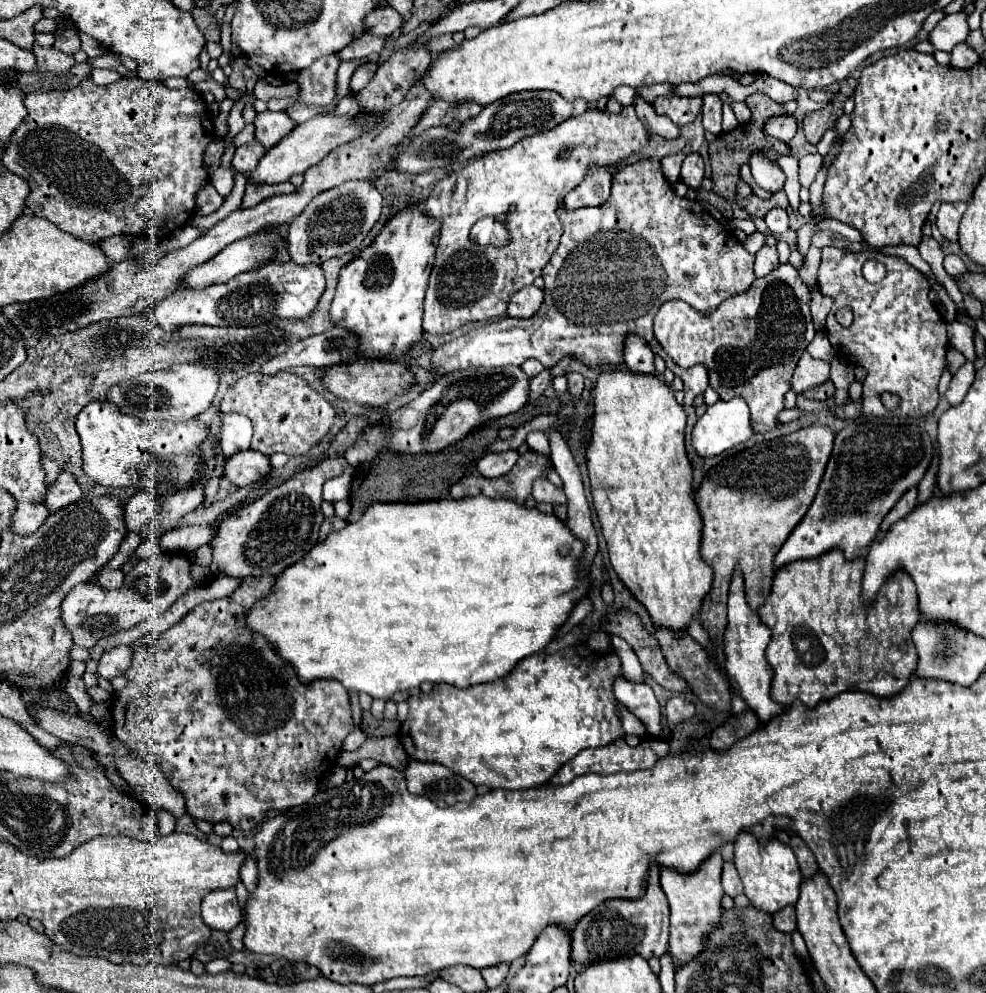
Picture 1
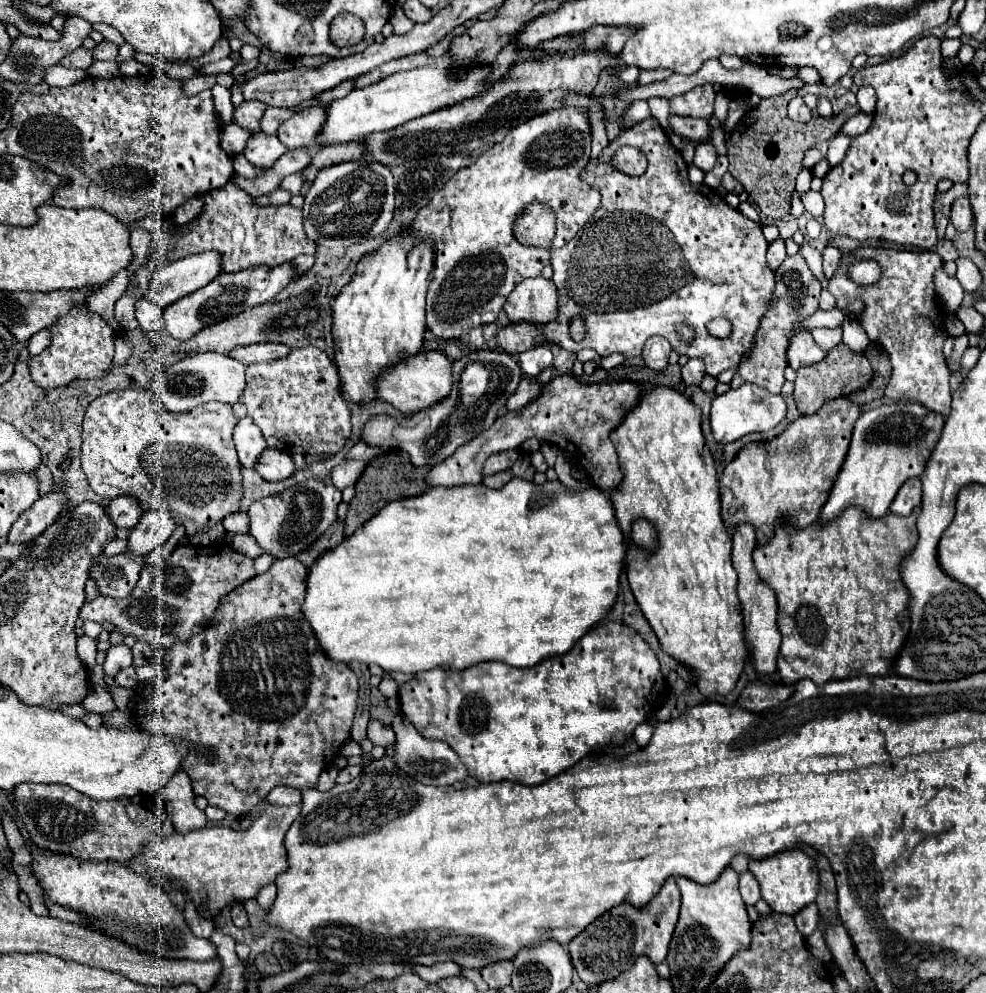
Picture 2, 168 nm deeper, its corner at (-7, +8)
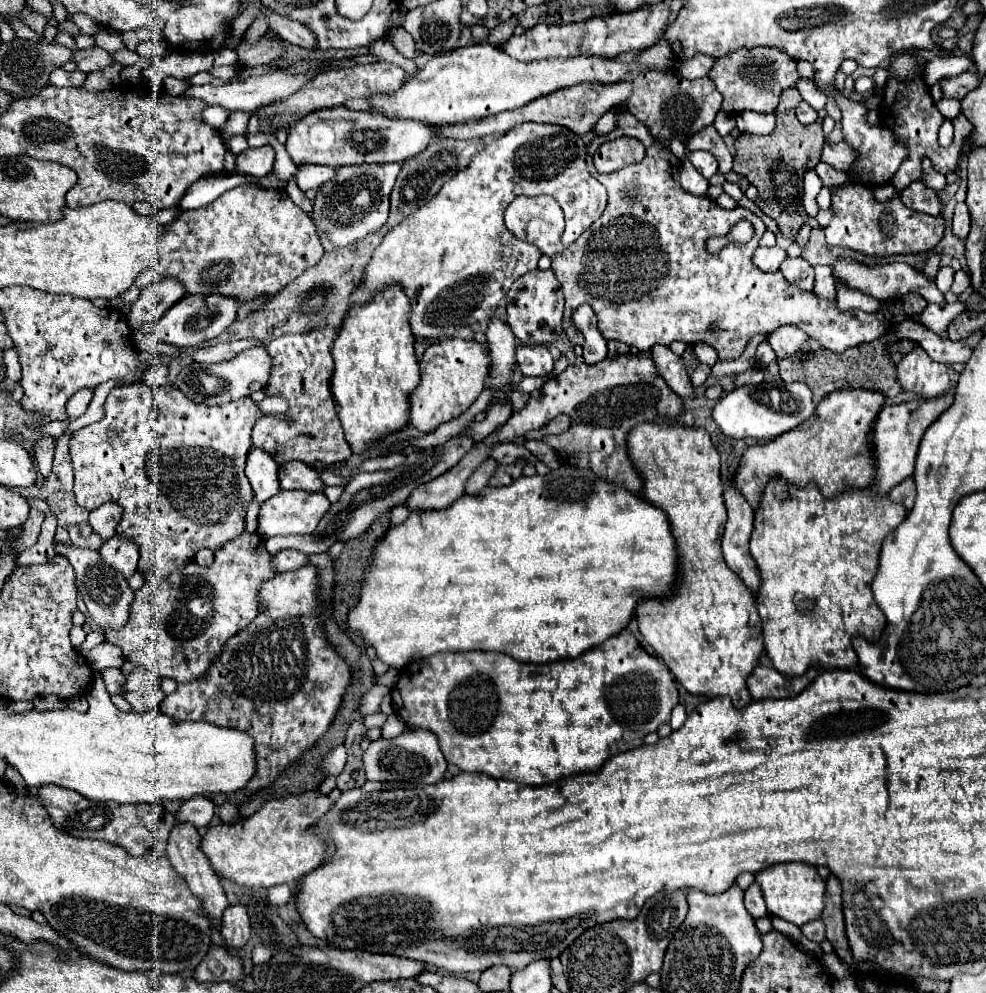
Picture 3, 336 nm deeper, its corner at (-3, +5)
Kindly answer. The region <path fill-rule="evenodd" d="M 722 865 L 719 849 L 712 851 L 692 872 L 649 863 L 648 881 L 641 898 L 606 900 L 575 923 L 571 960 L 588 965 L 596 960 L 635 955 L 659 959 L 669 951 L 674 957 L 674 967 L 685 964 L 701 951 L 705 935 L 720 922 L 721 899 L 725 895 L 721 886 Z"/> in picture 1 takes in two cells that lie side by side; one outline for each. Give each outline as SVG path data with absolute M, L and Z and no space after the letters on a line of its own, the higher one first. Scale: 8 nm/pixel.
M716 849L692 872L660 867L660 884L669 902L669 952L674 957L674 967L701 951L705 935L720 922L721 899L725 895L721 886L722 865L721 852Z
M649 863L648 881L641 898L606 900L580 918L572 929L571 960L588 965L596 960L635 955L659 959L669 951L669 902L662 891L659 876L659 865Z

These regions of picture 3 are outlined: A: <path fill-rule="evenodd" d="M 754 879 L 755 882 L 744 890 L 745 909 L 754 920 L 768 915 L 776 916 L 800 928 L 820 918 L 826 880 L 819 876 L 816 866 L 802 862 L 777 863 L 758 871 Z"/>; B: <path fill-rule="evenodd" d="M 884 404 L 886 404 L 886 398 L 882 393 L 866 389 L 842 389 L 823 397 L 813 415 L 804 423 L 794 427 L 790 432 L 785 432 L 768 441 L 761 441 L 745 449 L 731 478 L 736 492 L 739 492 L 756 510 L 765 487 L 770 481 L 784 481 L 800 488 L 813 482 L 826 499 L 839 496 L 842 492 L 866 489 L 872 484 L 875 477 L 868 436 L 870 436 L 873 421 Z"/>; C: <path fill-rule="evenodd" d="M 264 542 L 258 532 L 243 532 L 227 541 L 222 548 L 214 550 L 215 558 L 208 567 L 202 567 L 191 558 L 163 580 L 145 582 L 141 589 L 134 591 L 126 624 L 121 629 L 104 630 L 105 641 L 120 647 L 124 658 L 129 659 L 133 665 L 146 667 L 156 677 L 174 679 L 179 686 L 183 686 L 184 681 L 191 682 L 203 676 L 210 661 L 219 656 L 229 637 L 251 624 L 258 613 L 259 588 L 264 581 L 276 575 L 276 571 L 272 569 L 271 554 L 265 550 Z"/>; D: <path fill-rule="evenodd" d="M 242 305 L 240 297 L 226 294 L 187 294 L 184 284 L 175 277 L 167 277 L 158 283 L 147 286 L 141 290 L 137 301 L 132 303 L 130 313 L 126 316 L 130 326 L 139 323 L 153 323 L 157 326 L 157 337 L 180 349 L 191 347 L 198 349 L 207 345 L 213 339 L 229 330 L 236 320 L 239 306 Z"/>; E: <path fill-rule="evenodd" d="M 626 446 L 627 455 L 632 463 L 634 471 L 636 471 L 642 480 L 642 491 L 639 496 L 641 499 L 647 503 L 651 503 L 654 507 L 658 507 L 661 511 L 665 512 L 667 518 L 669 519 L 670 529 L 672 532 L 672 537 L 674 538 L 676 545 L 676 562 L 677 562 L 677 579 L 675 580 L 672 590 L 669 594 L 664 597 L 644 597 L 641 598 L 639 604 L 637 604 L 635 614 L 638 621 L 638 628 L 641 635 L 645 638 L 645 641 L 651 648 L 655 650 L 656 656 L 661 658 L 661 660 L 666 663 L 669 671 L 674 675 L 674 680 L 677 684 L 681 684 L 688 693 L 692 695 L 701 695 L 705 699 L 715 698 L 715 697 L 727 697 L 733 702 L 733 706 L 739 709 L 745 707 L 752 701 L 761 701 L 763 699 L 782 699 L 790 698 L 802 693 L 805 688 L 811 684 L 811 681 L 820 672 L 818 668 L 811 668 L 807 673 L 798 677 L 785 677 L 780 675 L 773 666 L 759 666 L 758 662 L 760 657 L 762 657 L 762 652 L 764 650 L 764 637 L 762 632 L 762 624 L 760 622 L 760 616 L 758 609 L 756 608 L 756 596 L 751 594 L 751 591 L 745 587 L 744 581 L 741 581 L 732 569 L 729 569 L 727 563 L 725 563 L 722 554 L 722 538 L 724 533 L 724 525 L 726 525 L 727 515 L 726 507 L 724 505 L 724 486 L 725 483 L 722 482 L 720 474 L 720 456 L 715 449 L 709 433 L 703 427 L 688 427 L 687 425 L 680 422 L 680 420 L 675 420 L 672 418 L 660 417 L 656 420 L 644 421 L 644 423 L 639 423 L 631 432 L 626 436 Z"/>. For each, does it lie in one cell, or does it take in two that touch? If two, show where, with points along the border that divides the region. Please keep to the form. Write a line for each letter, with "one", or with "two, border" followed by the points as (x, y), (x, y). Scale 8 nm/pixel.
A: two, border (755, 882), (762, 893), (769, 914)
B: one
C: one
D: two, border (186, 293), (170, 307), (156, 323)
E: two, border (758, 665), (748, 674), (745, 681), (745, 686), (752, 700)

